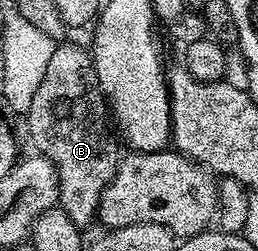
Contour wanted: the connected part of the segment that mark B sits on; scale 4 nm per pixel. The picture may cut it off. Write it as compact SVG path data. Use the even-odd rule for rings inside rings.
M59 43L26 115L35 151L52 162L60 181L59 209L79 228L98 218L104 190L122 161L121 143L110 125L108 102L94 73L91 53L76 44Z

